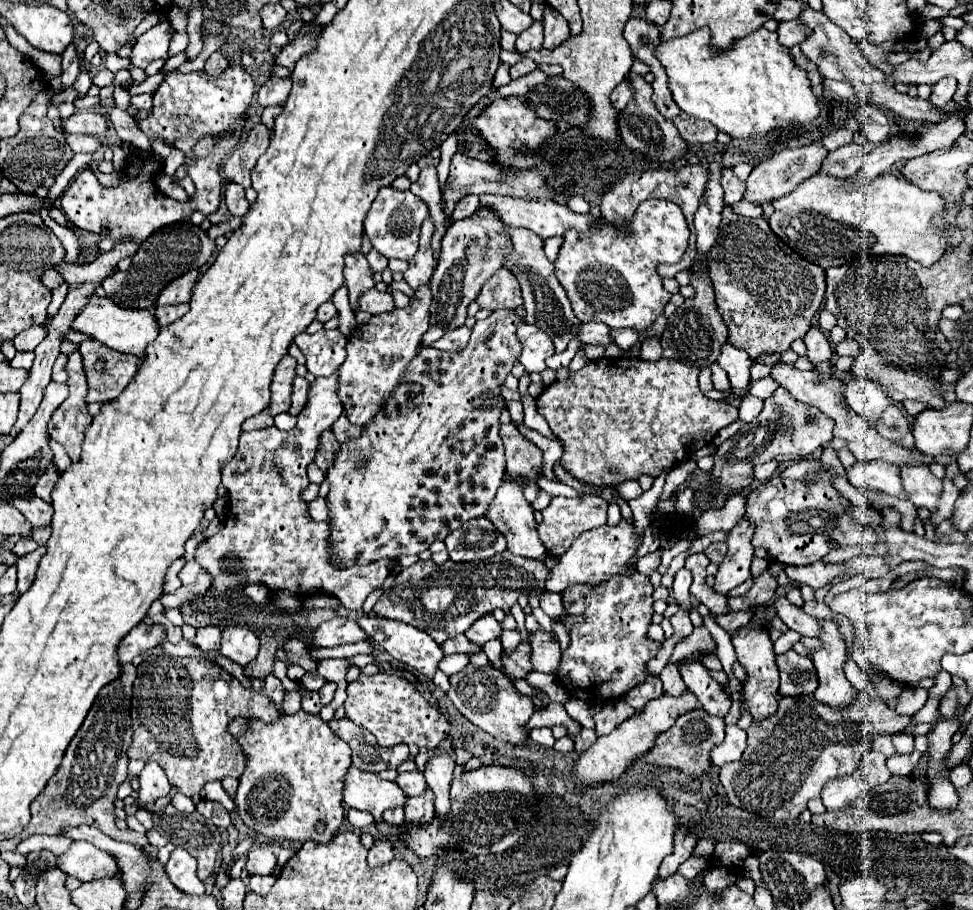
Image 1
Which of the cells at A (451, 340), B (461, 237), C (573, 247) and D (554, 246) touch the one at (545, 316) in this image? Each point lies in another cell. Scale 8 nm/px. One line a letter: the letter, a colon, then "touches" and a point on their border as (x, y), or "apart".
A: apart
B: touches (512, 246)
C: touches (566, 294)
D: touches (546, 254)

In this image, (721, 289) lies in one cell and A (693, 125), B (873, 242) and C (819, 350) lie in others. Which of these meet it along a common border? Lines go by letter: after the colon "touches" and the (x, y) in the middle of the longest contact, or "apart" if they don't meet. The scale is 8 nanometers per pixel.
A: apart
B: touches (791, 247)
C: touches (807, 331)

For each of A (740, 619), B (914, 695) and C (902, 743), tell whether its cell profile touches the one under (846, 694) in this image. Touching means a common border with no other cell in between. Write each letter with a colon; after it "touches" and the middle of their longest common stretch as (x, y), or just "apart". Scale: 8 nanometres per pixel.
A: apart
B: apart
C: apart

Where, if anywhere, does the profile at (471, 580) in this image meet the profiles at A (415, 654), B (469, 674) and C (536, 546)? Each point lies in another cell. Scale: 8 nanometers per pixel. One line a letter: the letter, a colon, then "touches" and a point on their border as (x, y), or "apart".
A: touches (409, 624)
B: apart
C: touches (521, 555)

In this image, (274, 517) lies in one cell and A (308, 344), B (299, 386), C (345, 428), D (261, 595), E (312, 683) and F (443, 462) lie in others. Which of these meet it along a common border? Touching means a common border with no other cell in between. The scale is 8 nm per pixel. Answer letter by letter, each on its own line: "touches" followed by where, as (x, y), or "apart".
A: touches (325, 377)
B: touches (307, 401)
C: touches (336, 420)
D: touches (259, 583)
E: apart
F: touches (354, 564)

